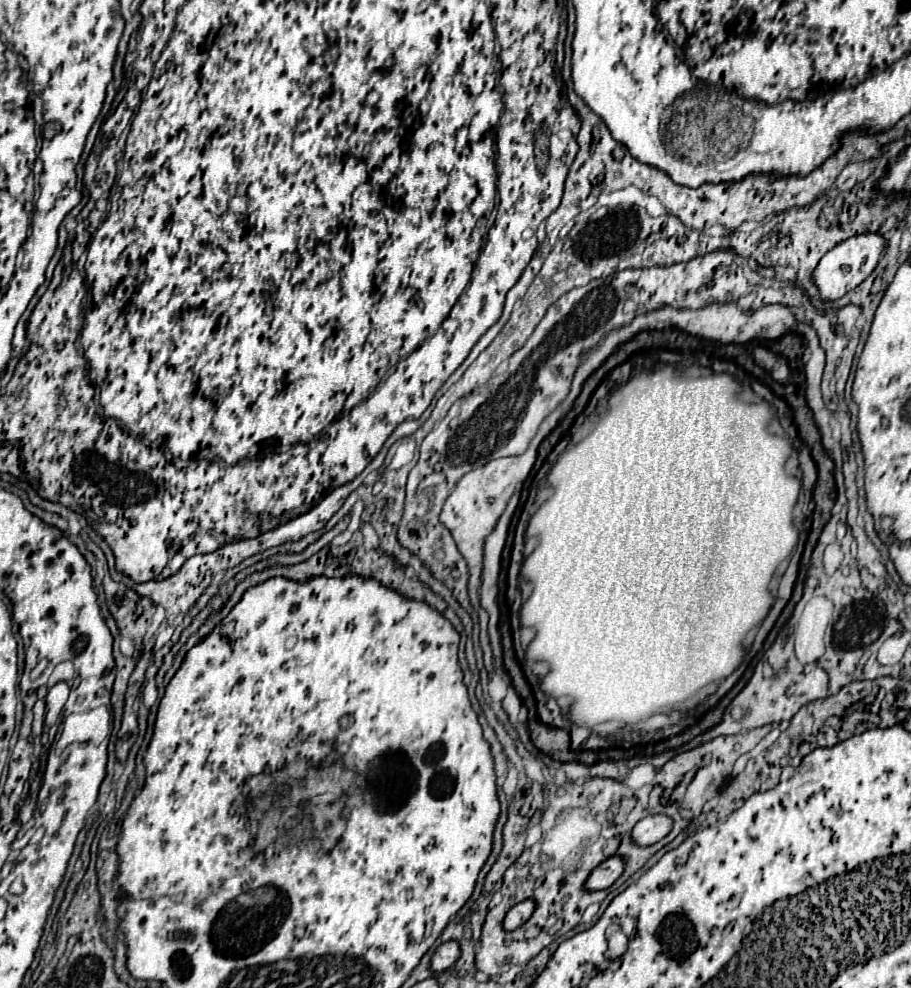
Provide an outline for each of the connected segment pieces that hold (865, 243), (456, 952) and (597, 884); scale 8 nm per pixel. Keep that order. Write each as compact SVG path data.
M860 233L854 235L846 241L842 241L840 245L836 245L832 251L828 251L818 267L814 269L814 283L820 289L820 295L824 297L824 301L834 301L840 299L844 293L848 293L850 289L858 287L878 265L880 255L886 249L886 239L880 233Z
M458 941L442 943L432 957L432 971L446 971L458 959L460 959L460 943Z
M620 855L608 857L588 877L588 889L592 889L592 891L608 889L622 875L622 871L624 871L624 857L620 857Z

